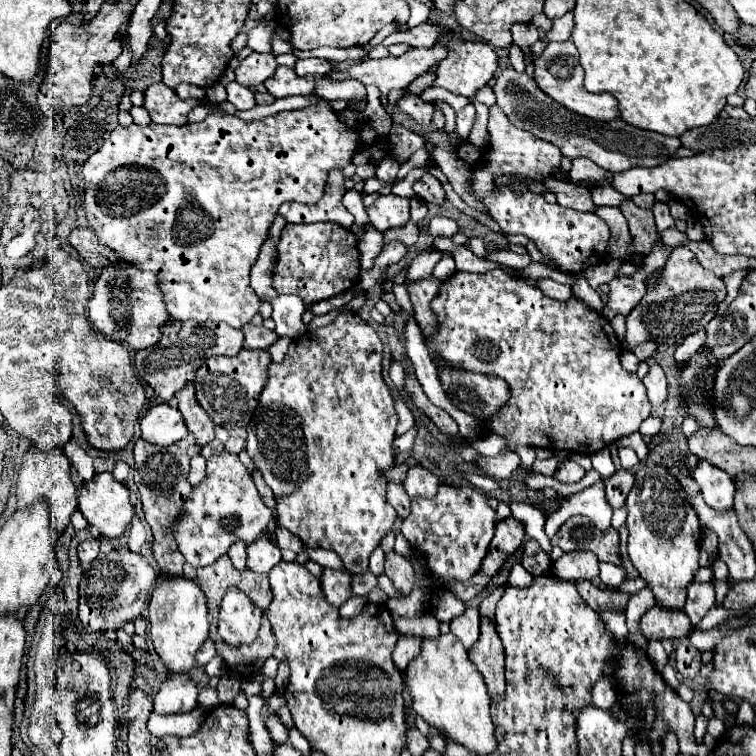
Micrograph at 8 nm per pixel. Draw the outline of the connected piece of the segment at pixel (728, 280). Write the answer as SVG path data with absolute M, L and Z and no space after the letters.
M743 269L732 272L729 275L723 277L728 294L725 300L719 305L716 316L718 316L719 314L723 314L727 309L727 306L735 299L736 295L733 292L739 291L741 283L743 282L746 275L747 270Z

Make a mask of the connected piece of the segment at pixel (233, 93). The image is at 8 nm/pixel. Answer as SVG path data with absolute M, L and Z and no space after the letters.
M231 82L227 86L227 94L229 94L229 102L237 108L237 110L249 110L255 106L255 96L249 88L243 88L241 84Z

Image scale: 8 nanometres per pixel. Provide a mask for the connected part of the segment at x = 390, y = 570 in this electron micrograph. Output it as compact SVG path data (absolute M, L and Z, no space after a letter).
M389 552L385 558L385 574L391 578L395 590L401 596L407 596L413 590L415 570L413 570L409 558L399 556L397 552Z

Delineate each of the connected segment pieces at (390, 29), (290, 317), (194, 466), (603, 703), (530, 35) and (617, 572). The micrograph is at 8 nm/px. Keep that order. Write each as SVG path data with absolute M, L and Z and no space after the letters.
M397 22L388 24L383 29L379 30L377 34L375 34L375 37L373 37L367 44L365 44L365 46L363 46L363 49L368 53L372 48L381 44L383 39L393 33L398 26L399 24Z
M279 294L275 298L261 298L261 302L269 302L273 306L273 320L277 328L283 328L283 336L295 340L307 332L307 326L301 322L301 314L307 310L303 300L293 294Z
M195 456L191 460L191 470L189 470L187 480L205 480L205 458L203 456Z
M605 676L603 680L599 680L593 690L591 690L591 704L595 708L603 708L603 710L609 710L617 700L617 690L611 682L609 676Z
M515 22L511 26L511 38L513 38L513 44L517 44L517 46L533 46L539 40L539 34L533 24Z
M601 564L601 580L607 588L615 588L619 586L623 580L625 580L625 574L623 574L623 568L621 566L611 566L611 564Z

